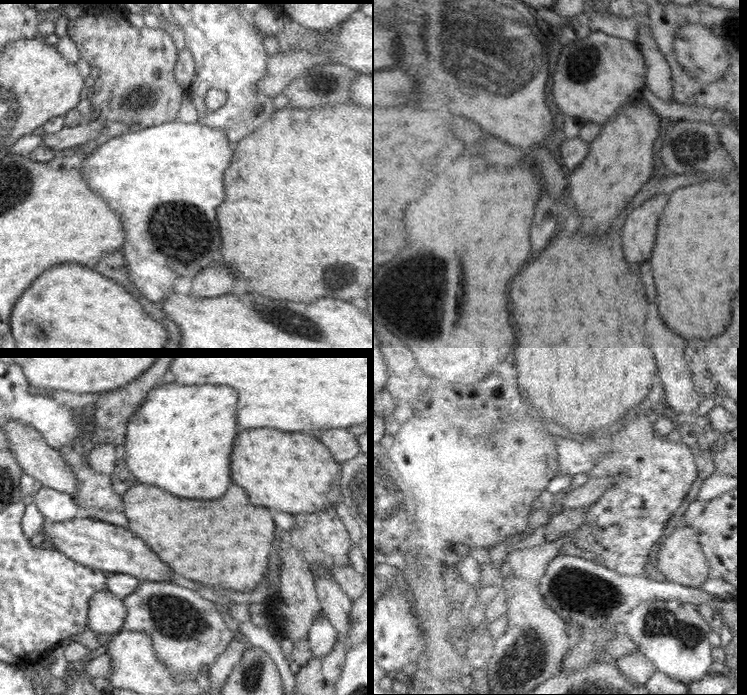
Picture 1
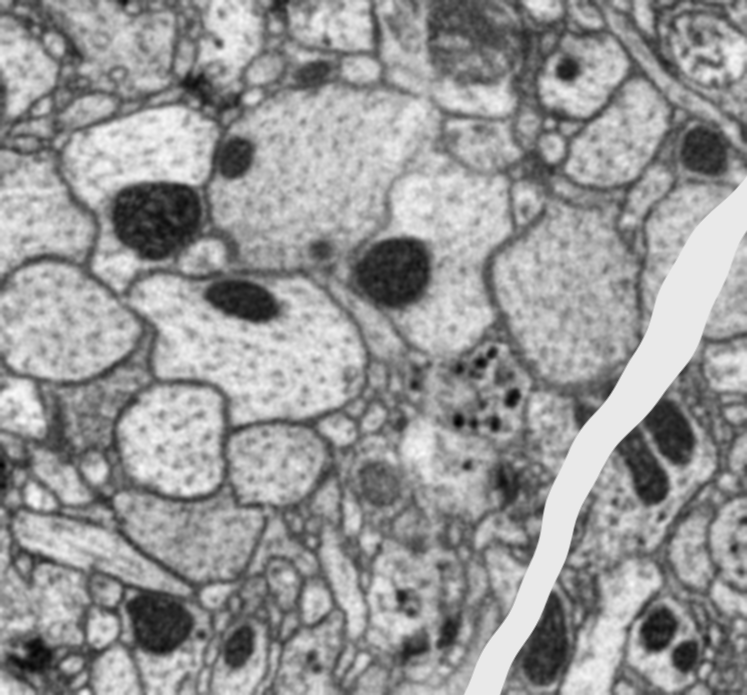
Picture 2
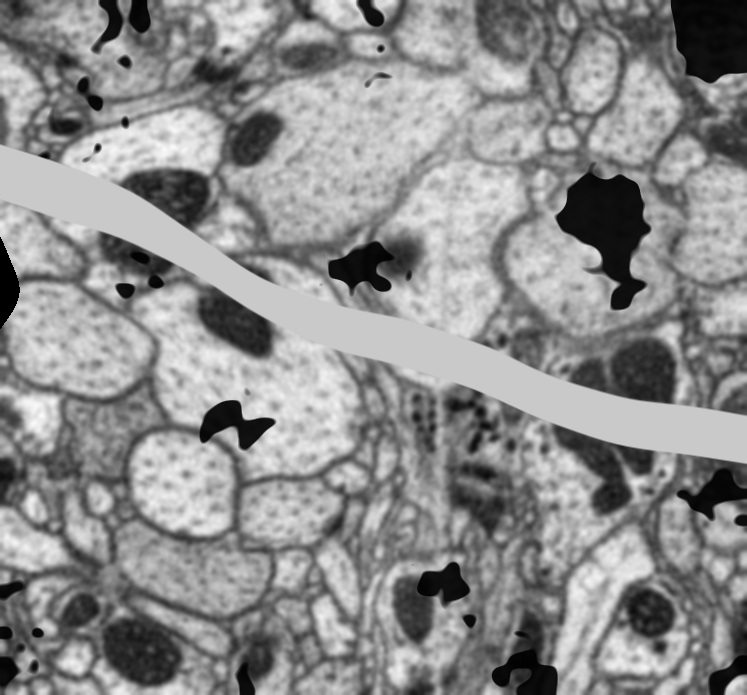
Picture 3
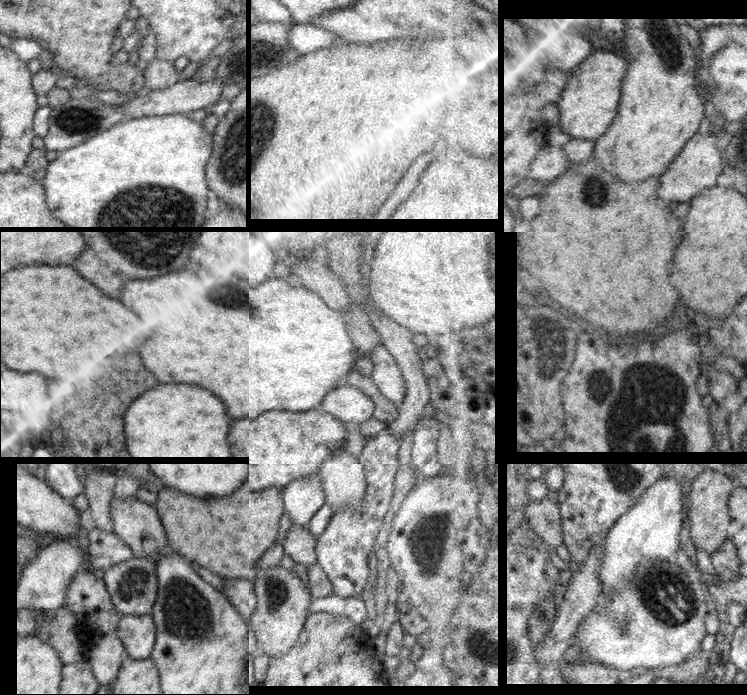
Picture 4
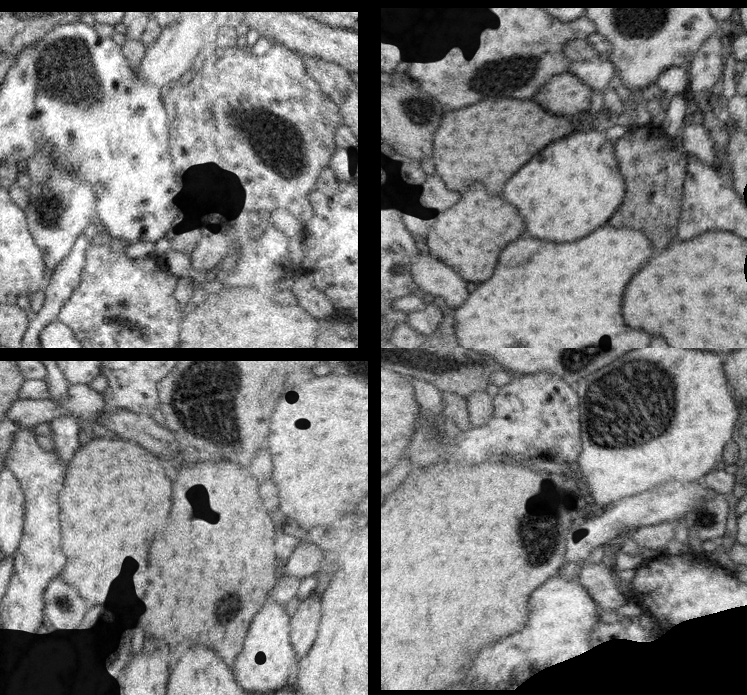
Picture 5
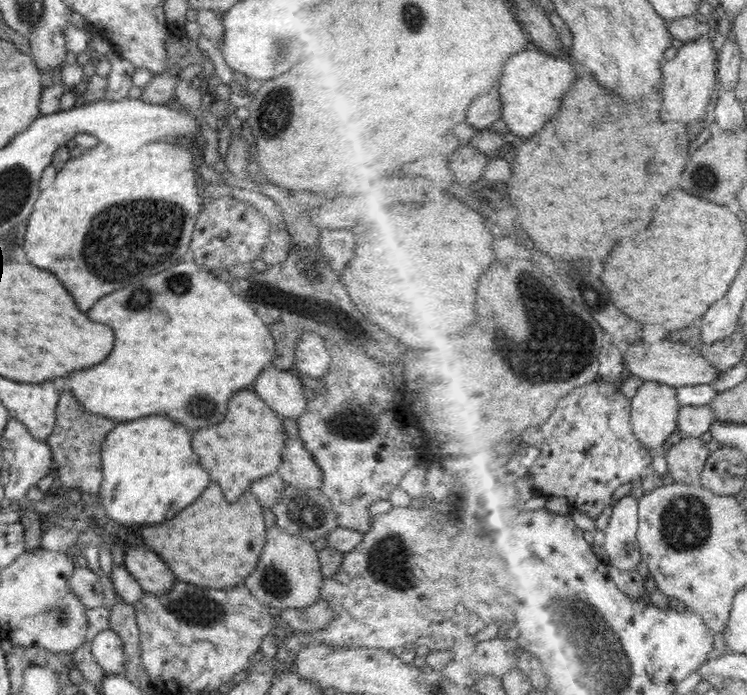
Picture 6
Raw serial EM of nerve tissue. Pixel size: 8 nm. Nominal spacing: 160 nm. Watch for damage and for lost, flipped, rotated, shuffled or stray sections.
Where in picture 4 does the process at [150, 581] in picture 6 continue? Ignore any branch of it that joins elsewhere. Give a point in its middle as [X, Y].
[135, 523]

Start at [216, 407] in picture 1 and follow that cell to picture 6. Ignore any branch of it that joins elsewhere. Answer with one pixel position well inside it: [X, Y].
[148, 470]

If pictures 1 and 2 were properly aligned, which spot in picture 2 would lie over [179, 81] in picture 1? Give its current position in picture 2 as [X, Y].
[185, 64]

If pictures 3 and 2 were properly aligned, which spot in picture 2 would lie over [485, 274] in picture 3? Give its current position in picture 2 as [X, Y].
[476, 289]

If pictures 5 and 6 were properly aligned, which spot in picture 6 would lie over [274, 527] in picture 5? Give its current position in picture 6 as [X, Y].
[508, 201]

